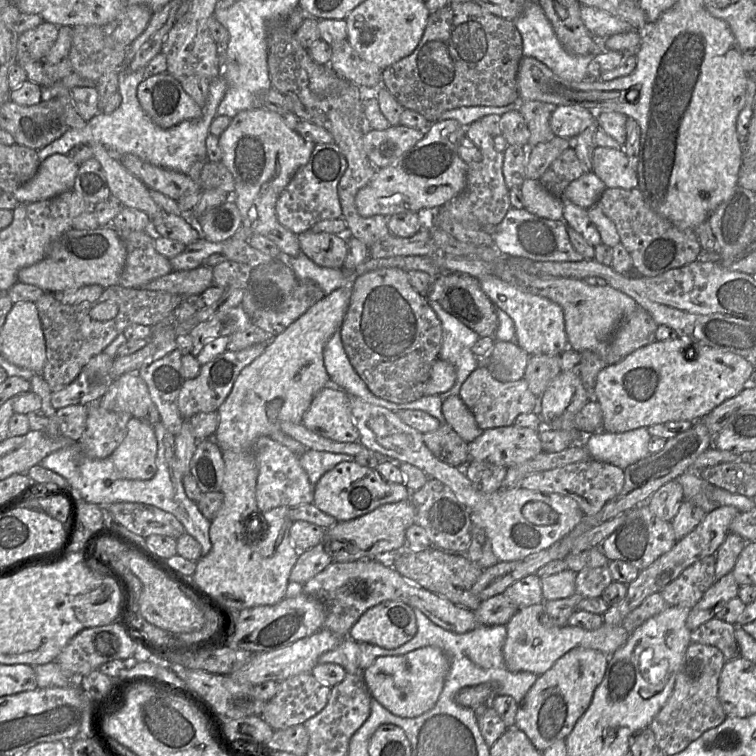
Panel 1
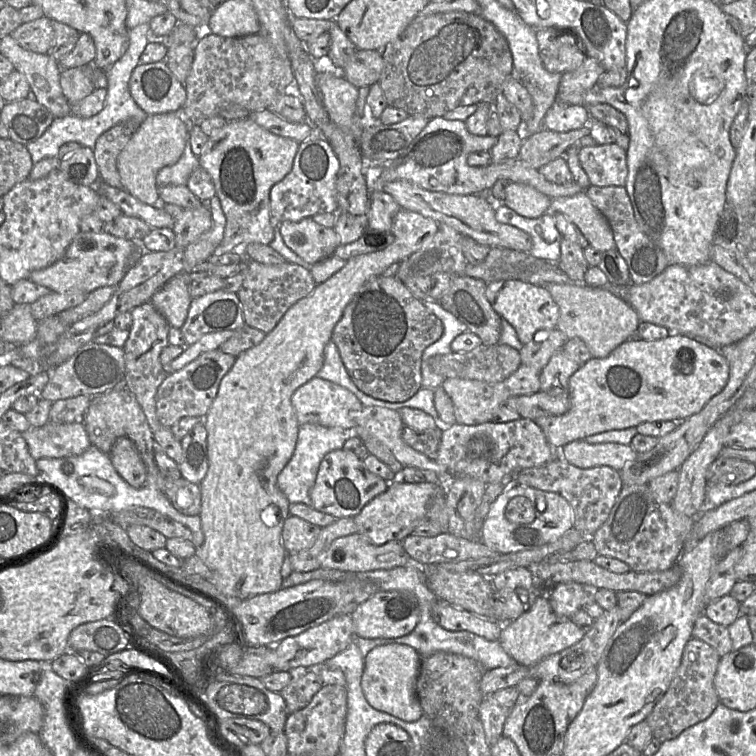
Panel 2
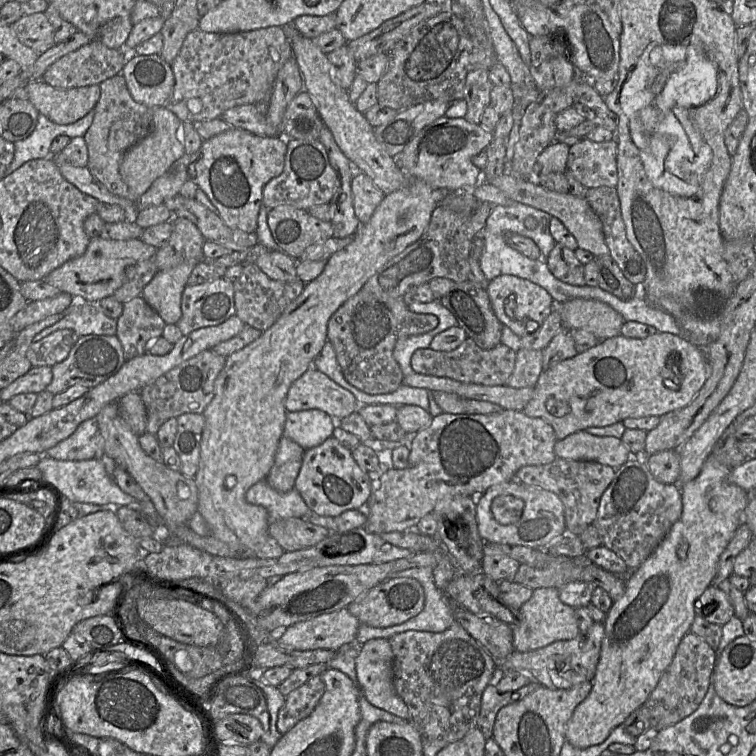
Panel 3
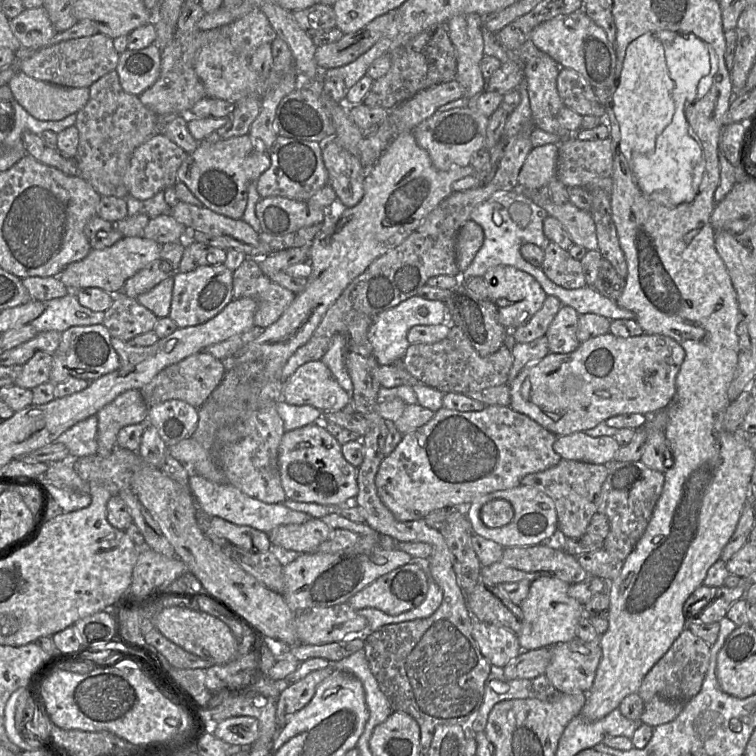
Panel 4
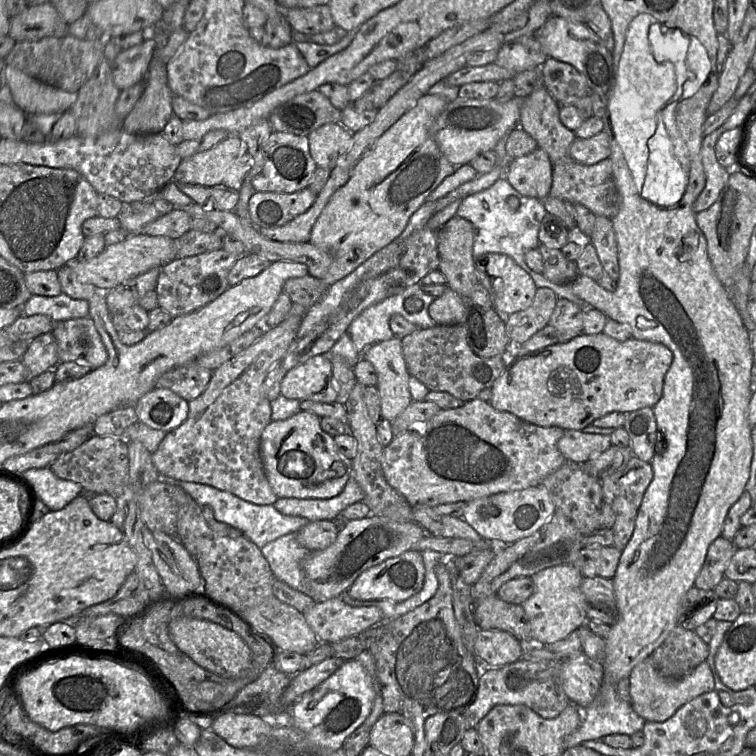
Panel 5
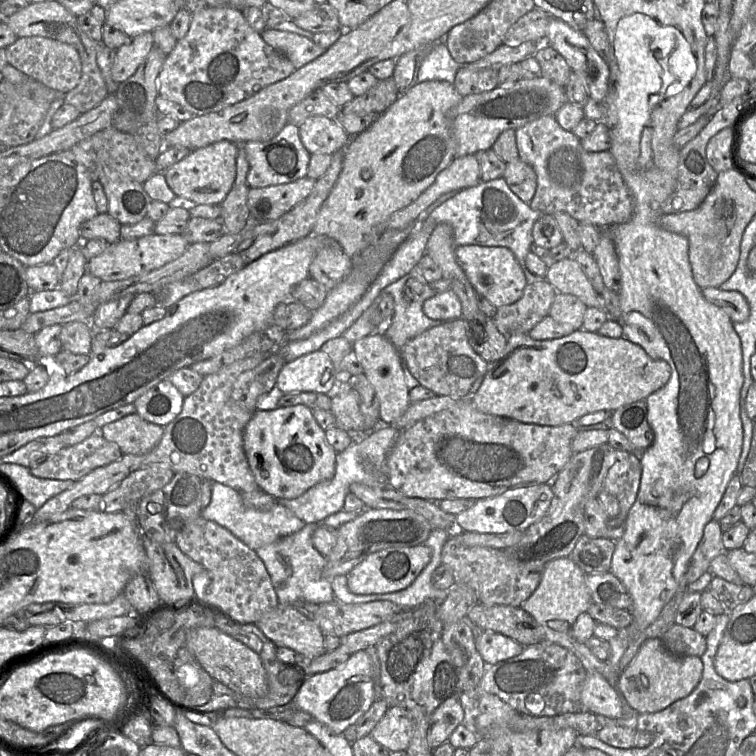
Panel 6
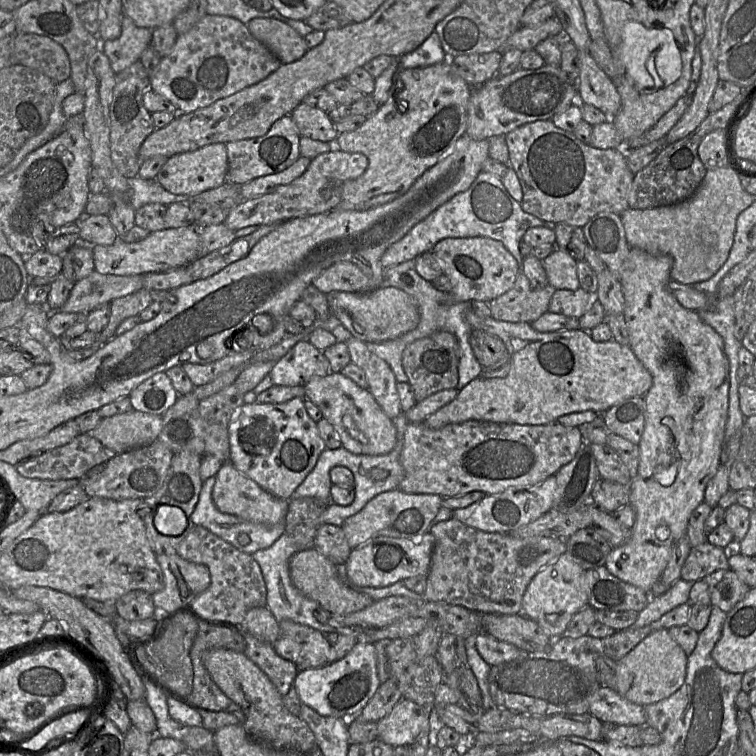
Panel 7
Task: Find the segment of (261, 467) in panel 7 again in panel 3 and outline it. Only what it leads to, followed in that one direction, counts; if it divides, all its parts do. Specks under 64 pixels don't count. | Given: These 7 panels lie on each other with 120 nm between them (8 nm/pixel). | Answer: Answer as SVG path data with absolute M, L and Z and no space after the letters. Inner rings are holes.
M331 436L322 444L304 451L294 488L314 513L337 517L347 510L364 508L374 489L374 475L363 471L351 451Z

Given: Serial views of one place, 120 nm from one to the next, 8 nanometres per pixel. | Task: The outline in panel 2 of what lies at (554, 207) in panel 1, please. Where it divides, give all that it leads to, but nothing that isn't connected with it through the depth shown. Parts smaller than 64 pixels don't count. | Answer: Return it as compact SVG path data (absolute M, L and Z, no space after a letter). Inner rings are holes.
M508 182L502 204L523 217L538 218L550 212L550 202L551 198L529 185Z

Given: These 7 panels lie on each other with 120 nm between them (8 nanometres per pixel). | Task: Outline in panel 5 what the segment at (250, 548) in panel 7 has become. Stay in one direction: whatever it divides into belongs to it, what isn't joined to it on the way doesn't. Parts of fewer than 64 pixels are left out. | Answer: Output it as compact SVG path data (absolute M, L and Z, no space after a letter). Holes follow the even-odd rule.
M177 482L201 506L209 505L213 515L219 522L226 523L242 532L260 549L275 539L294 533L306 526L310 521L300 516L288 516L280 513L273 505L258 505L243 500L234 494L213 486L196 482Z

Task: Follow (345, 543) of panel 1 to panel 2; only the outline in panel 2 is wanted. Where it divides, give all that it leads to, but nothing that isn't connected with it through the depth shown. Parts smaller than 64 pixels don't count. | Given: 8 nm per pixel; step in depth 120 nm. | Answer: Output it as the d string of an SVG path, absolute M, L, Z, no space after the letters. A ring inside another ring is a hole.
M396 480L389 483L387 490L369 501L354 517L356 533L375 545L389 541L402 542L412 534L414 528L426 519L429 500L436 494L437 486L433 483L406 483Z

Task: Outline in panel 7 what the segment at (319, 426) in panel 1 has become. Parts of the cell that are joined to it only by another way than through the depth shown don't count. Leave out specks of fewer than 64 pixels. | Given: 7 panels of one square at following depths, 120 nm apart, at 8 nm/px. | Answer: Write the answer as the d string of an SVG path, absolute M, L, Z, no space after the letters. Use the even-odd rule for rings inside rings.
M307 339L299 340L276 361L269 373L275 385L303 386L314 377L331 373L328 359Z

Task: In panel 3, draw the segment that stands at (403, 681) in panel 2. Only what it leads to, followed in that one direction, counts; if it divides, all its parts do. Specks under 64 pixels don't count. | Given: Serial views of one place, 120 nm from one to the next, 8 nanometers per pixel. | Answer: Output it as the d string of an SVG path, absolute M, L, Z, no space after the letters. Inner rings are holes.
M385 638L369 640L358 647L356 658L357 685L366 700L373 706L410 720L410 714L404 701L397 695L393 685L393 653L389 641Z

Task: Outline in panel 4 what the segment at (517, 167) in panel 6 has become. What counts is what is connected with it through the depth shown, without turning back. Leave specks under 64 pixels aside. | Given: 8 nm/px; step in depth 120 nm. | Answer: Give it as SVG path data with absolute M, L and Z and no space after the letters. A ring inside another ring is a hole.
M547 143L534 147L525 159L518 176L518 187L522 190L538 191L557 178L559 145Z

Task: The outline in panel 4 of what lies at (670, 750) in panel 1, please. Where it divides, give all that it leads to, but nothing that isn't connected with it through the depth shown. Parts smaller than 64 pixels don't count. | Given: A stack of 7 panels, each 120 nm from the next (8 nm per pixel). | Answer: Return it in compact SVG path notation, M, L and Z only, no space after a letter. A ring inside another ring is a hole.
M686 627L668 651L645 675L638 691L643 702L648 702L655 696L667 700L688 702L696 696L701 690L709 668L710 648L711 646Z

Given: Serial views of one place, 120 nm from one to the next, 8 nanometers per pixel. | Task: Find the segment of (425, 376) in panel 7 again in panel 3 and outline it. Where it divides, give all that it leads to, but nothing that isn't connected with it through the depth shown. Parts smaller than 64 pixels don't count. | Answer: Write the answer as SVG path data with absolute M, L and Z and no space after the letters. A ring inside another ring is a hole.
M467 337L463 343L452 351L435 351L430 348L417 349L411 357L411 367L417 374L449 378L462 383L484 386L505 385L511 376L516 362L516 352L506 345L484 350L474 340Z

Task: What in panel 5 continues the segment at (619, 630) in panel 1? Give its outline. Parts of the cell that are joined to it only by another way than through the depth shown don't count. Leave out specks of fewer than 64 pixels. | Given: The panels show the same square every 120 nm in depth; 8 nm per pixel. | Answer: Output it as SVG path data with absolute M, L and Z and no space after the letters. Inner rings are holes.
M572 564L544 569L532 576L533 594L521 606L528 617L534 644L552 644L568 637L587 622L588 601L581 591L582 574Z

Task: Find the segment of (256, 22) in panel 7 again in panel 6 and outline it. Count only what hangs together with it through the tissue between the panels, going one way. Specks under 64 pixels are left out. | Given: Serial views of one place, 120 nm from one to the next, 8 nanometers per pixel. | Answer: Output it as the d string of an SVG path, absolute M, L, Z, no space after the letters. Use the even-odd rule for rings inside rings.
M266 28L260 36L268 45L284 54L296 69L310 63L326 51L305 36L276 28Z

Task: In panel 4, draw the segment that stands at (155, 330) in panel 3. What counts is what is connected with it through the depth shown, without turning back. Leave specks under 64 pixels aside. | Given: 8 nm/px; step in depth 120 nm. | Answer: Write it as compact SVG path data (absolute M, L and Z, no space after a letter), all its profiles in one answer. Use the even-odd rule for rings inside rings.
M122 292L114 294L113 304L104 311L103 324L110 332L111 337L116 337L125 342L130 342L135 336L153 331L158 317L145 306L141 305L137 298L128 297Z

